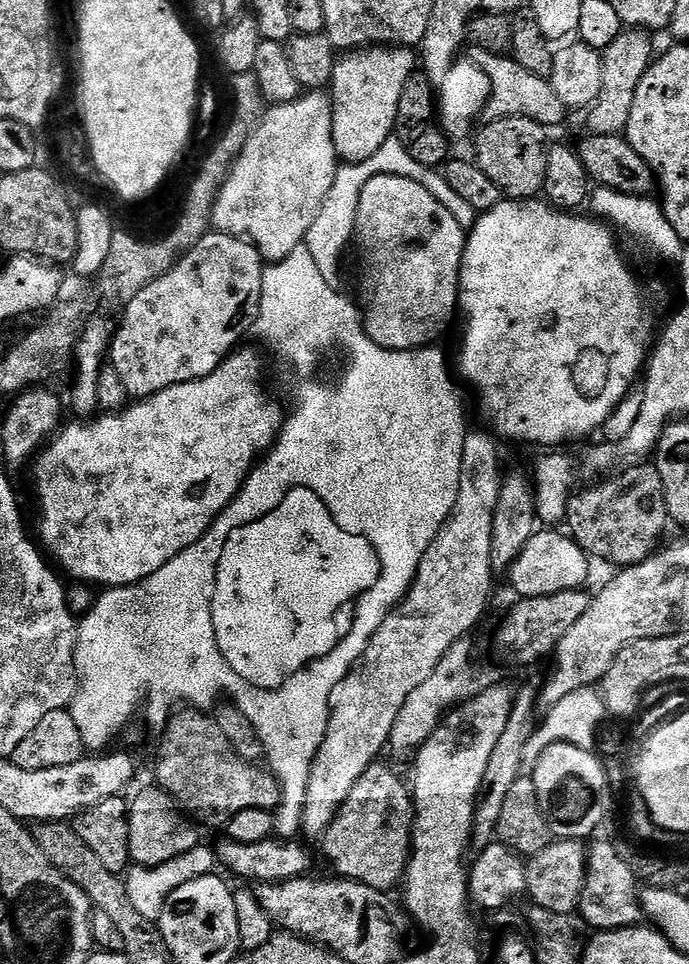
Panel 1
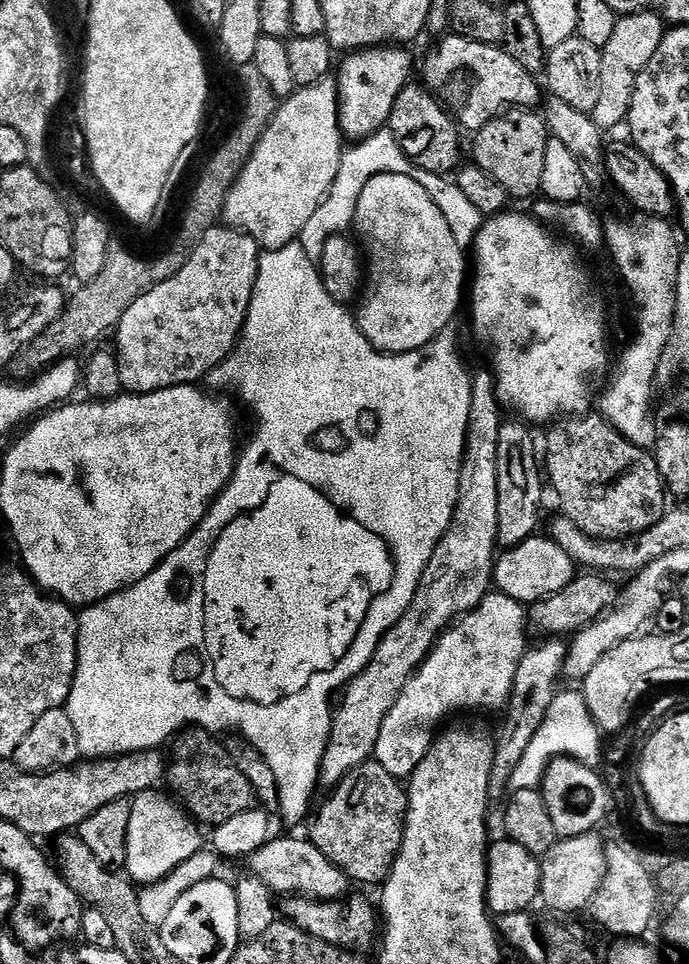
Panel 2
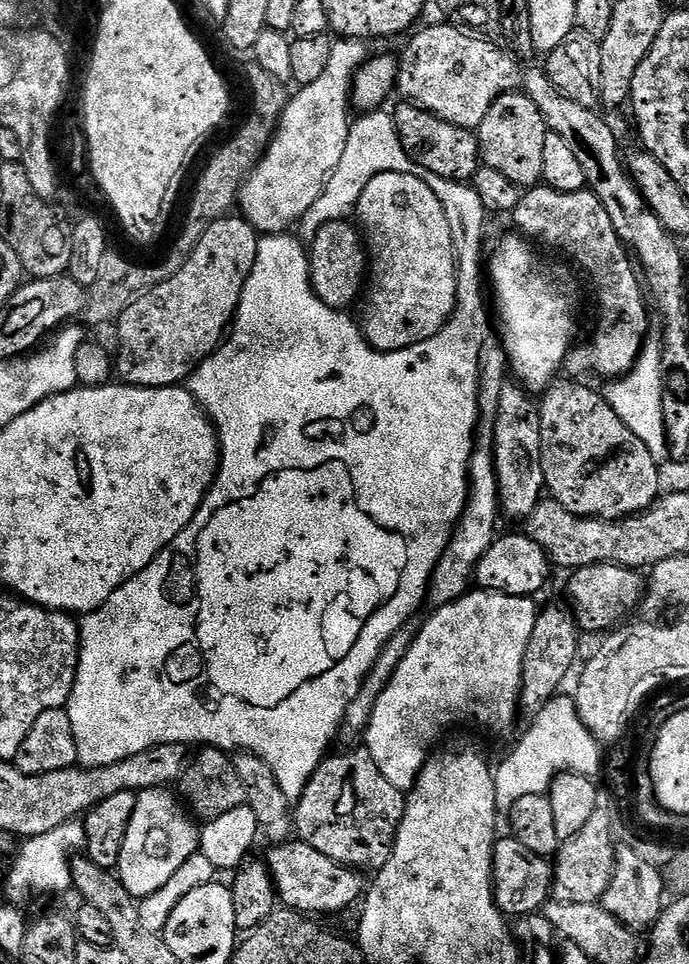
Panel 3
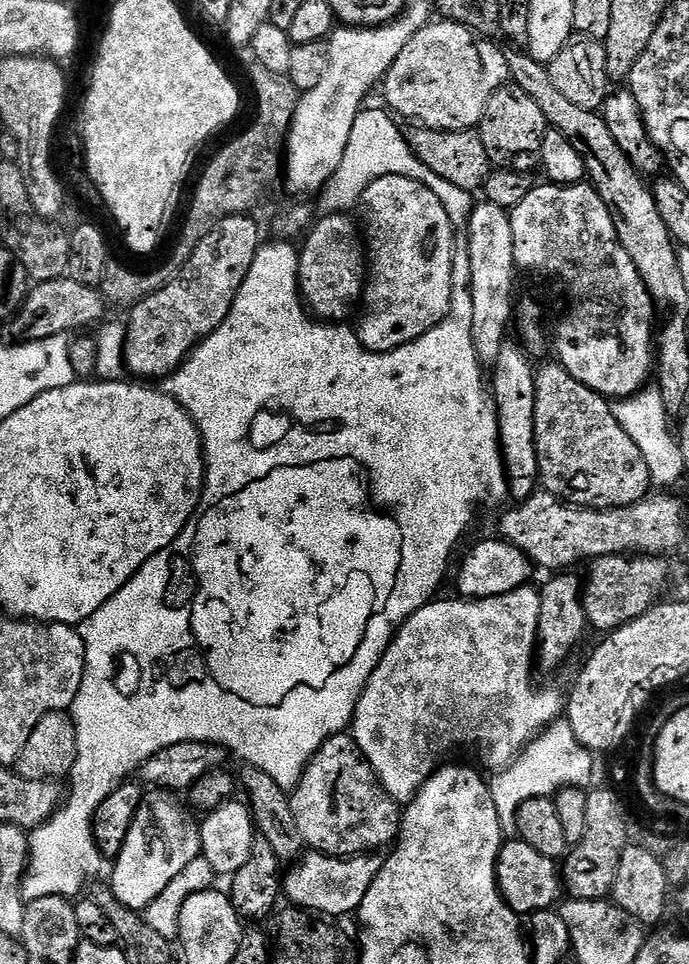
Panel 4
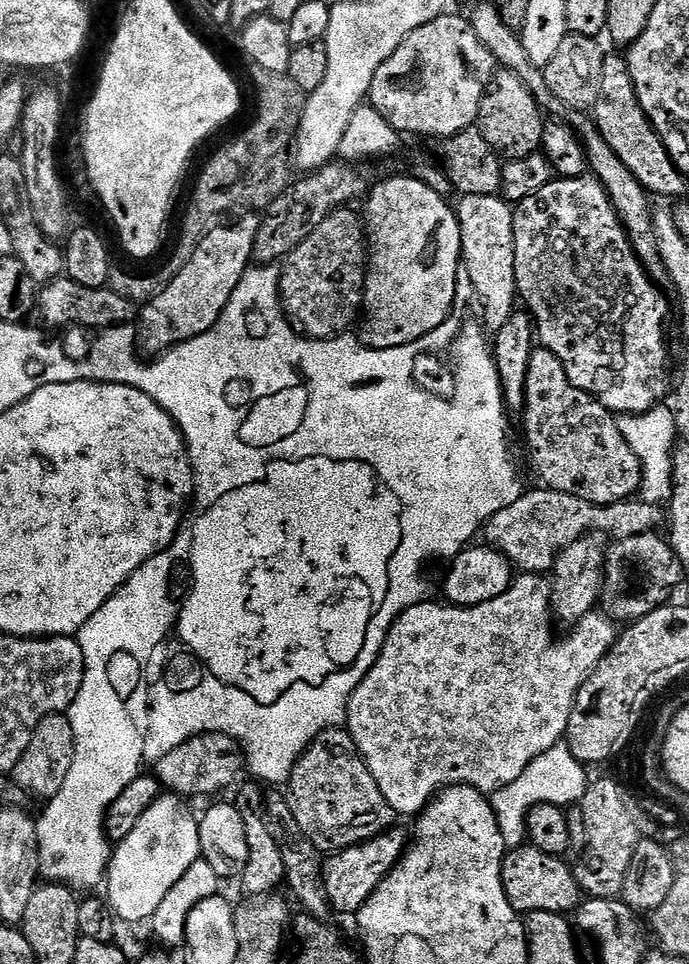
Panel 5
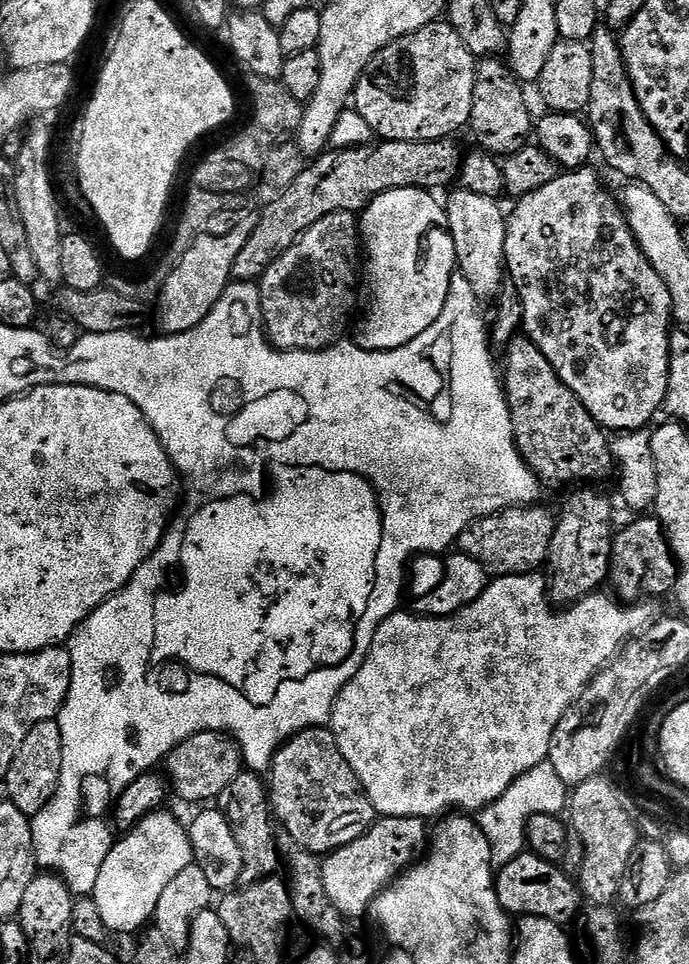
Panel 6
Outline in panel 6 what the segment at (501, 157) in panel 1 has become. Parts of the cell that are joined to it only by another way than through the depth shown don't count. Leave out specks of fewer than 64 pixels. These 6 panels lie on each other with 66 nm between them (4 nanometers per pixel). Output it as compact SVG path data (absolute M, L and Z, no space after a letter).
M492 56L485 59L478 68L476 82L476 104L472 107L471 127L477 128L482 135L488 136L493 153L516 152L531 136L534 136L534 116L528 109L528 100L524 97L521 77L502 58Z

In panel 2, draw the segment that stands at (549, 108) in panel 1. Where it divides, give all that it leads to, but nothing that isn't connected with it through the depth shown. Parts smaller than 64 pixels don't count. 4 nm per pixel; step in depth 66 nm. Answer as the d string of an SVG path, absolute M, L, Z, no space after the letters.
M448 35L443 37L445 40L437 46L436 52L430 53L425 58L424 79L422 80L429 89L440 93L451 90L452 83L456 80L456 72L469 72L472 75L472 89L469 90L468 97L457 106L456 112L454 111L455 119L465 133L467 131L469 134L480 132L482 126L486 126L507 108L532 110L537 107L536 103L541 103L541 81L526 70L521 63L516 62L503 47L472 41L466 35Z

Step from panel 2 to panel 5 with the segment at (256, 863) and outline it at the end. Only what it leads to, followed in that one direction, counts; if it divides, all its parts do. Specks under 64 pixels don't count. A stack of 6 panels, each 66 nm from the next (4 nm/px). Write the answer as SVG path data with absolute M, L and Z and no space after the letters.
M390 828L381 835L333 853L323 865L322 881L326 897L337 912L355 914L360 911L374 890L381 884L389 870L396 867L408 846L408 837L402 830Z

